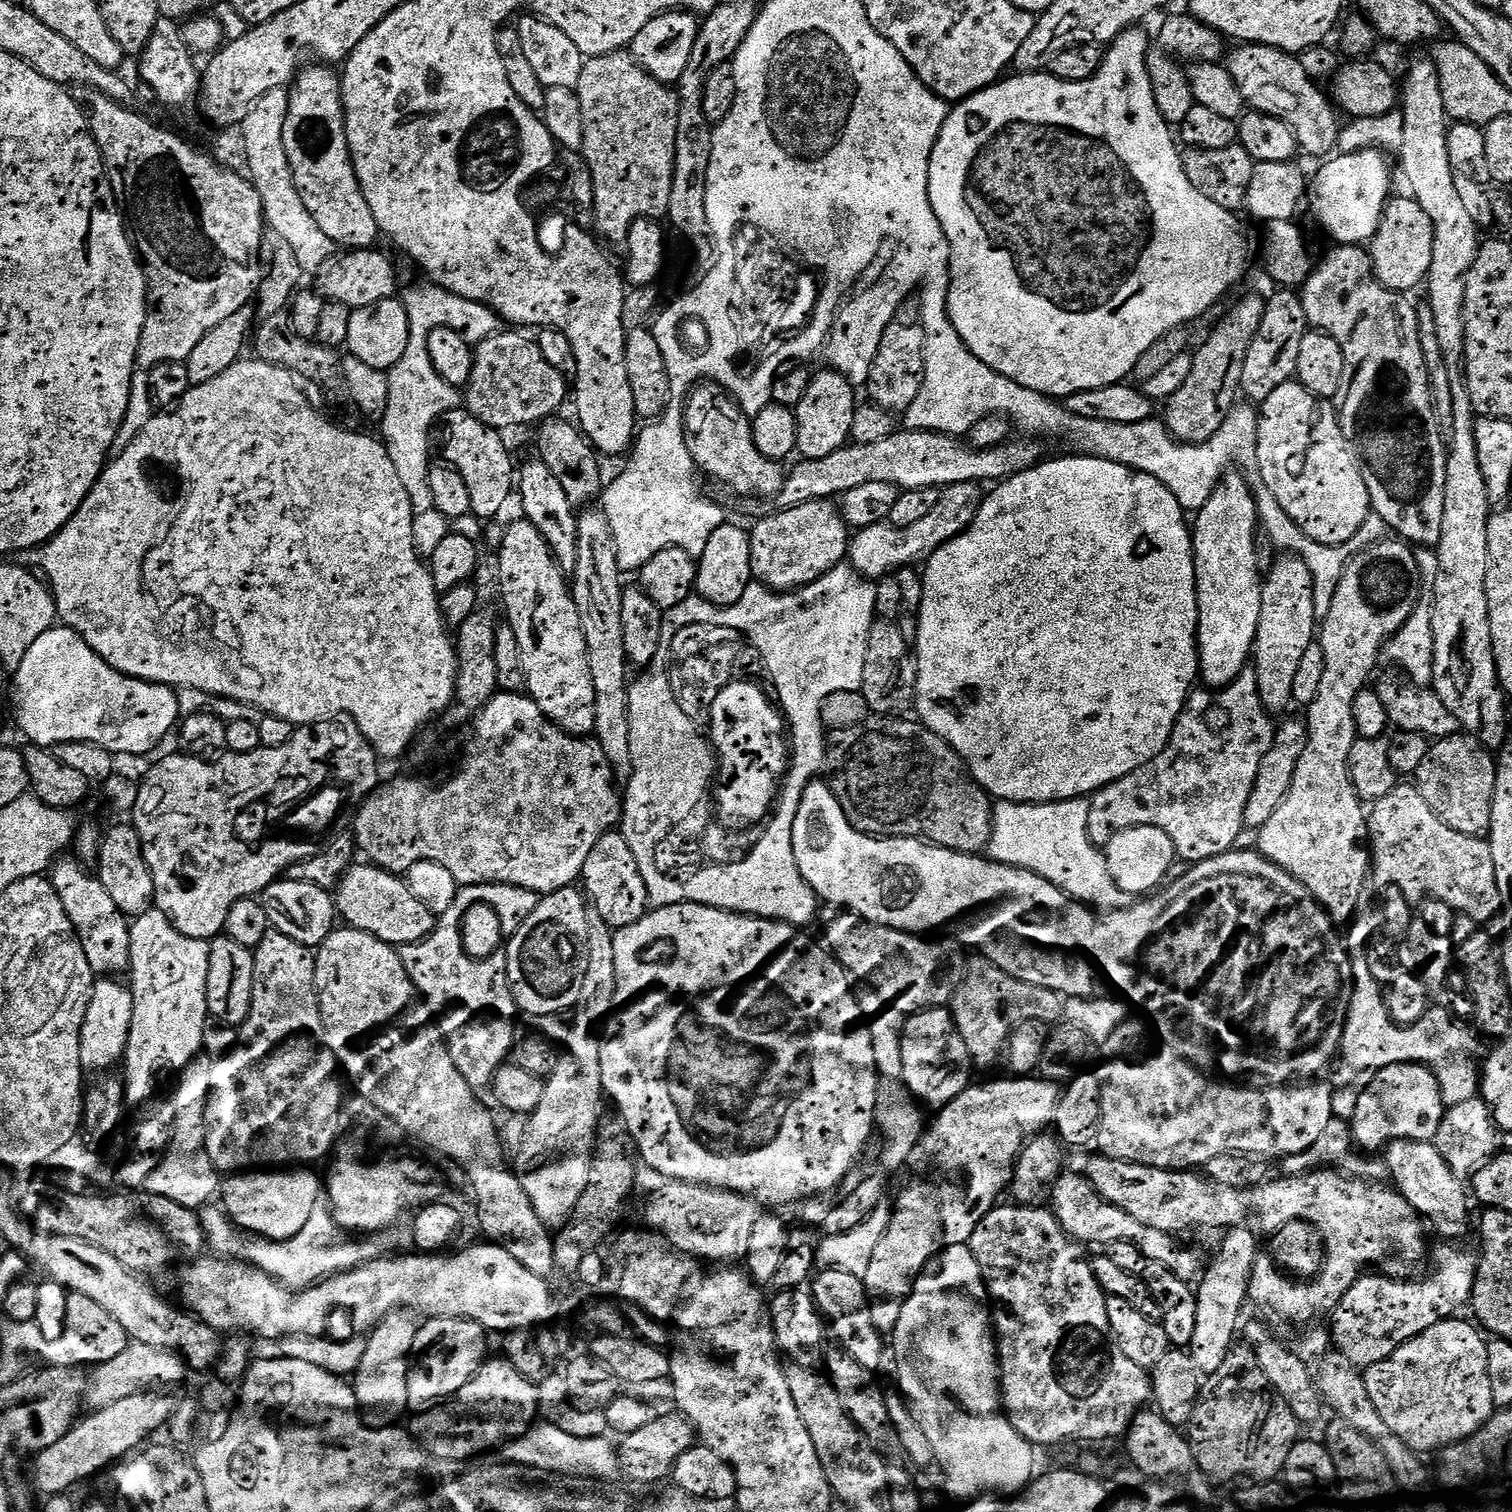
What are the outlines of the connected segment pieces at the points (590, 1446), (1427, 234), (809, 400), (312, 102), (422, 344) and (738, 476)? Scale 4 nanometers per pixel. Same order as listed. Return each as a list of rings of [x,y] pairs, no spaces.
[[[536,1422],[522,1436],[516,1437],[503,1449],[503,1459],[509,1464],[524,1464],[538,1470],[561,1472],[564,1475],[596,1477],[615,1481],[621,1475],[620,1458],[614,1444],[600,1436],[583,1434],[574,1437],[566,1434],[558,1426],[547,1422]]]
[[[1406,198],[1406,200],[1389,199],[1384,208],[1384,215],[1377,228],[1376,236],[1370,241],[1370,255],[1372,258],[1373,270],[1377,280],[1392,292],[1403,294],[1411,293],[1411,288],[1416,288],[1425,283],[1428,279],[1428,272],[1431,270],[1431,260],[1434,254],[1435,226],[1431,224],[1428,214],[1417,200]]]
[[[823,371],[811,377],[803,403],[796,412],[796,446],[806,460],[826,458],[826,454],[834,454],[834,450],[849,443],[858,407],[852,383],[838,372]]]
[[[316,66],[297,75],[294,81],[296,93],[291,93],[284,124],[286,158],[299,196],[322,226],[322,232],[344,248],[372,248],[380,225],[366,202],[356,167],[352,164],[342,80],[332,72],[335,71],[331,67]]]
[[[426,326],[424,332],[409,332],[405,354],[387,371],[390,398],[382,423],[381,437],[386,441],[391,460],[398,470],[403,486],[410,496],[412,512],[416,516],[435,509],[430,484],[430,432],[445,413],[459,409],[462,404],[461,391],[448,383],[437,372],[429,350],[429,336],[435,326]]]
[[[710,380],[697,385],[685,405],[684,437],[687,449],[697,469],[716,478],[744,498],[770,500],[781,492],[788,472],[781,461],[766,458],[753,439],[751,419],[733,400],[733,397]]]

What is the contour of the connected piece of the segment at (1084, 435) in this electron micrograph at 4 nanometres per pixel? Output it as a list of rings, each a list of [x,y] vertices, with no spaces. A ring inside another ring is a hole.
[[[944,256],[944,268],[940,268],[940,264],[932,264],[932,272],[924,272],[924,275],[924,301],[920,304],[918,324],[925,334],[925,376],[913,404],[903,413],[905,429],[964,438],[975,422],[982,418],[1006,416],[1013,427],[1027,437],[1064,436],[1072,439],[1078,446],[1077,451],[1083,455],[1118,462],[1158,478],[1178,498],[1186,512],[1199,511],[1233,468],[1255,463],[1259,413],[1251,403],[1237,403],[1218,431],[1206,442],[1198,444],[1177,442],[1167,425],[1156,418],[1140,423],[1116,424],[1080,416],[1059,401],[998,374],[965,346],[948,316],[951,280],[951,260],[948,257]]]

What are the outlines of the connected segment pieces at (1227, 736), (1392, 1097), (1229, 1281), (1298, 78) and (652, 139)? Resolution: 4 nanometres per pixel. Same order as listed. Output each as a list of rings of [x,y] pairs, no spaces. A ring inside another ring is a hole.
[[[1244,671],[1225,688],[1203,691],[1196,690],[1189,695],[1168,744],[1154,759],[1092,793],[1092,805],[1086,809],[1086,815],[1088,839],[1093,845],[1106,846],[1116,833],[1127,828],[1150,826],[1162,829],[1170,837],[1181,861],[1212,862],[1223,852],[1237,847],[1236,839],[1246,832],[1246,804],[1250,802],[1262,760],[1270,754],[1277,725],[1272,724],[1273,717],[1260,697],[1255,671]]]
[[[1420,1063],[1388,1065],[1374,1077],[1358,1098],[1357,1110],[1354,1111],[1350,1121],[1351,1135],[1353,1141],[1368,1154],[1379,1153],[1387,1148],[1391,1141],[1398,1139],[1433,1141],[1438,1134],[1439,1124],[1444,1118],[1445,1111],[1442,1090],[1431,1067]]]
[[[1241,1226],[1231,1228],[1226,1232],[1224,1241],[1220,1244],[1220,1249],[1216,1252],[1216,1257],[1203,1269],[1202,1275],[1199,1277],[1198,1285],[1195,1289],[1197,1300],[1197,1313],[1195,1315],[1193,1340],[1190,1345],[1190,1355],[1192,1364],[1196,1367],[1197,1373],[1214,1374],[1222,1366],[1222,1362],[1228,1356],[1228,1349],[1233,1347],[1234,1340],[1232,1335],[1237,1335],[1238,1321],[1236,1319],[1240,1316],[1240,1311],[1243,1310],[1244,1304],[1249,1299],[1248,1297],[1248,1283],[1250,1282],[1252,1267],[1254,1267],[1255,1260],[1258,1255],[1258,1248],[1256,1248],[1257,1233],[1251,1232],[1248,1226]]]
[[[1247,43],[1244,47],[1237,48],[1240,48],[1236,56],[1240,59],[1238,64],[1241,68],[1234,68],[1231,73],[1249,109],[1279,116],[1293,126],[1305,124],[1302,136],[1308,140],[1322,135],[1328,120],[1338,116],[1337,109],[1330,103],[1329,97],[1325,93],[1325,97],[1320,93],[1321,85],[1308,76],[1306,70],[1302,68],[1302,62],[1293,53],[1282,52],[1268,44]]]
[[[628,50],[585,59],[581,80],[574,91],[580,99],[584,119],[583,151],[588,152],[586,164],[592,175],[596,224],[608,236],[627,237],[634,221],[663,217],[668,211],[676,162],[679,95],[669,85],[655,80]]]

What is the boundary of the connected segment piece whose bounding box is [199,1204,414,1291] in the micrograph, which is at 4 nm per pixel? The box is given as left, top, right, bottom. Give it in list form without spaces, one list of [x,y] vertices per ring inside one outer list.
[[[207,1204],[199,1209],[209,1251],[225,1259],[243,1260],[253,1264],[264,1272],[271,1273],[292,1291],[310,1288],[340,1272],[348,1272],[370,1261],[380,1260],[383,1256],[409,1251],[414,1246],[411,1225],[395,1224],[380,1232],[358,1237],[340,1227],[335,1217],[326,1210],[318,1210],[312,1214],[294,1238],[270,1241],[237,1228],[228,1214],[219,1205],[214,1205]]]

